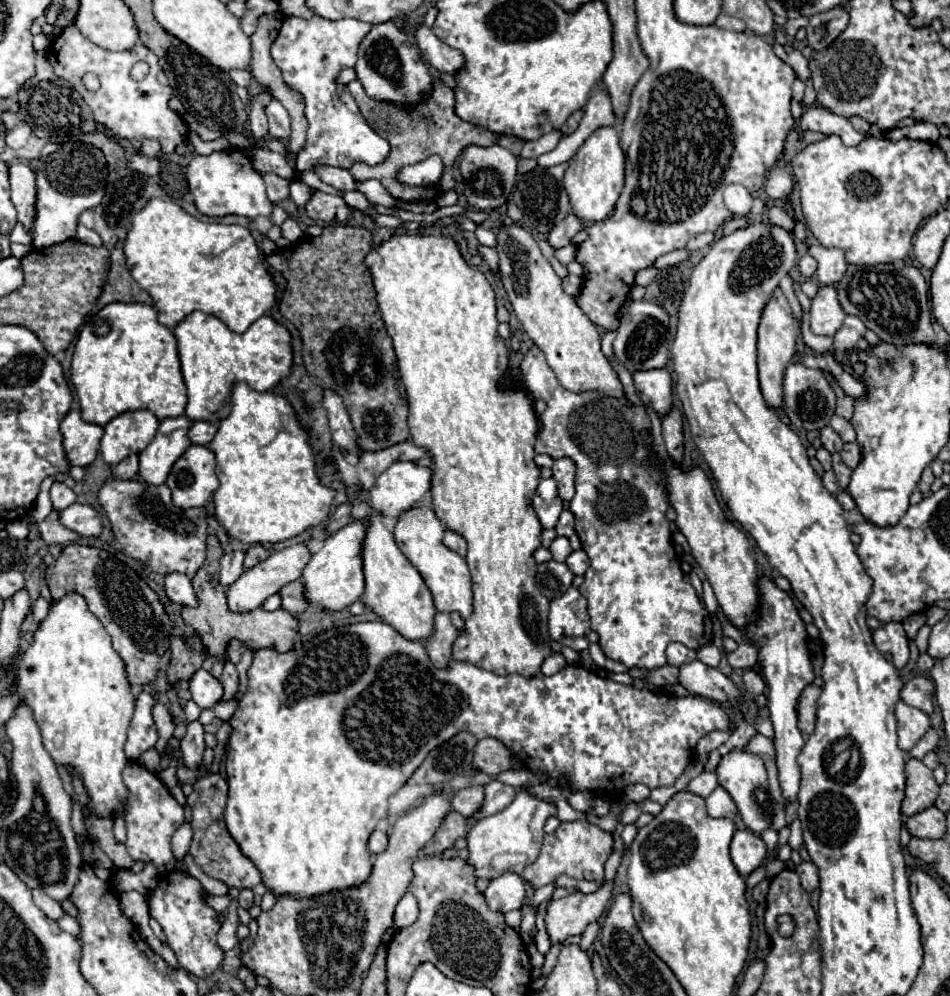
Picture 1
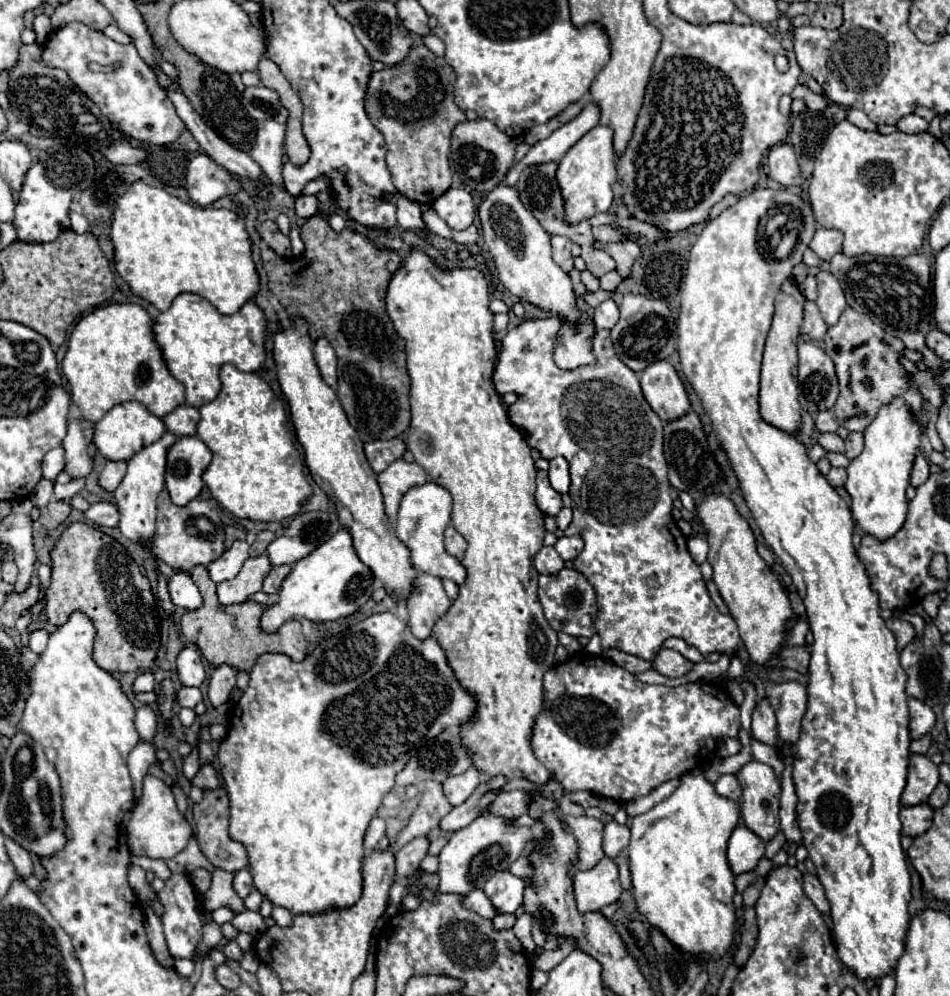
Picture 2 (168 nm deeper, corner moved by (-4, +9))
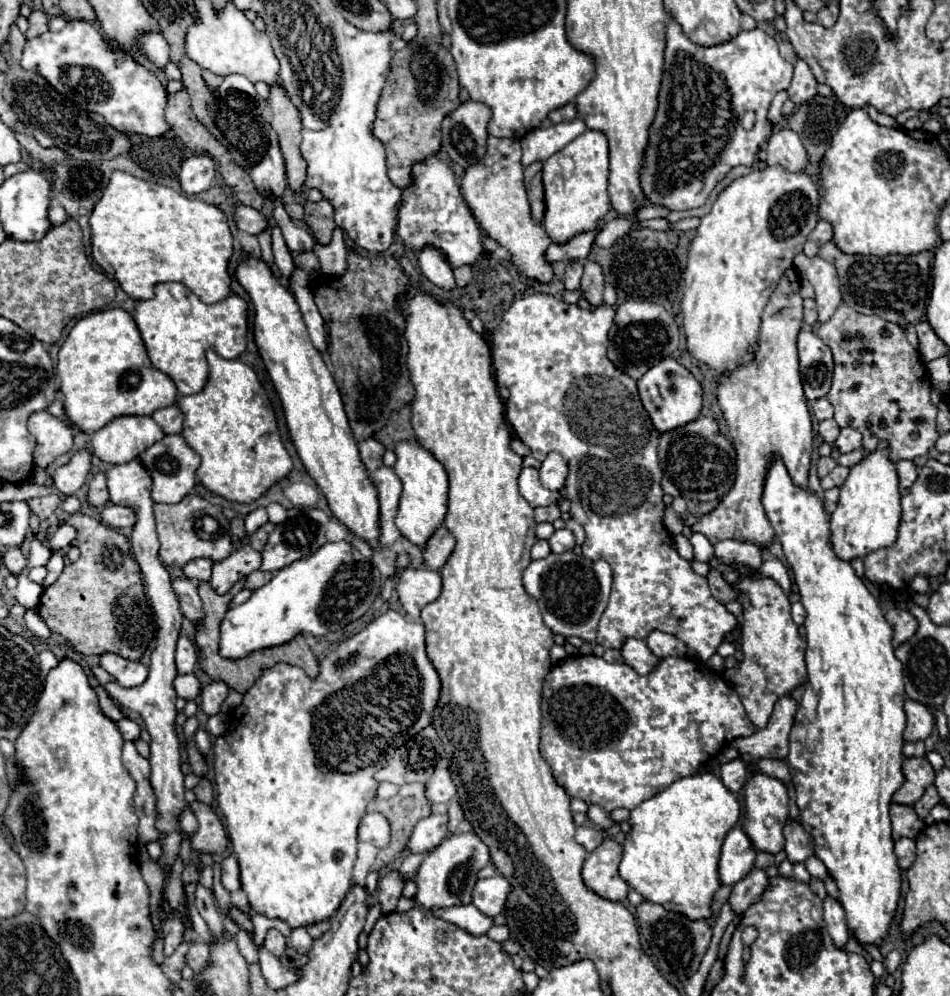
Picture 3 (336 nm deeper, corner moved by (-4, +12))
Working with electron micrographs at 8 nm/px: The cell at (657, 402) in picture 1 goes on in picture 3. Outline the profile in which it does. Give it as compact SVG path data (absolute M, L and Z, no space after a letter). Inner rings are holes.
M664 358L658 364L654 364L640 380L638 380L638 392L644 410L648 412L654 428L664 434L672 428L680 428L700 416L702 410L702 388L698 380L674 358Z

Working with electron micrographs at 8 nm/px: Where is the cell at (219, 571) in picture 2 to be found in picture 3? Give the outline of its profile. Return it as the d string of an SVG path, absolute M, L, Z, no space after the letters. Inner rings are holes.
M196 558L196 560L190 560L182 572L184 572L184 578L188 580L196 580L196 582L208 582L210 580L210 570L212 570L212 560L206 560L206 558Z

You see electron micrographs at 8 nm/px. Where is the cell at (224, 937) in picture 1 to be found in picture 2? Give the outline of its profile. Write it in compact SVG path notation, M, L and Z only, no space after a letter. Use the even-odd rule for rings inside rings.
M210 919L206 925L204 925L204 933L202 933L202 941L200 941L200 949L206 953L206 951L212 951L220 945L220 941L224 939L222 935L222 927Z

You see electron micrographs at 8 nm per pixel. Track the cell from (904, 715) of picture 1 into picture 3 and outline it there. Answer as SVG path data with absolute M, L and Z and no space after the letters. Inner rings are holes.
M906 700L904 704L904 712L906 712L906 730L904 730L904 740L906 742L918 742L918 740L926 740L934 728L934 716L932 712L914 700Z

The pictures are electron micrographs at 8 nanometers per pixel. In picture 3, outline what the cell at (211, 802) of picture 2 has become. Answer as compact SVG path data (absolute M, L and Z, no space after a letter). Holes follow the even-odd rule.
M198 800L190 804L190 810L198 820L196 832L188 836L190 846L196 852L206 852L206 854L224 852L224 848L228 844L228 838L226 838L226 832L222 828L216 812L208 804L202 804Z

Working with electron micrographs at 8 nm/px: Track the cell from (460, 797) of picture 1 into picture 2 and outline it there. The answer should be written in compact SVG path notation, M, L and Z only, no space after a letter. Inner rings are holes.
M470 767L462 775L448 777L444 781L444 793L446 793L446 797L450 799L452 805L460 805L472 795L472 791L480 785L480 781L482 781L482 773L474 767Z

